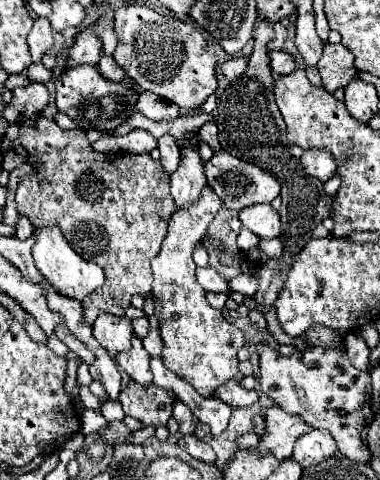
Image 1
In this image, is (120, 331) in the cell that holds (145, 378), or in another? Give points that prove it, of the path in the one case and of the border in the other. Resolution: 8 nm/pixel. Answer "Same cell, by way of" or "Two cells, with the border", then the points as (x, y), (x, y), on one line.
Two cells, with the border (116, 354), (117, 352), (129, 350), (129, 348), (131, 347), (131, 338), (134, 333)

